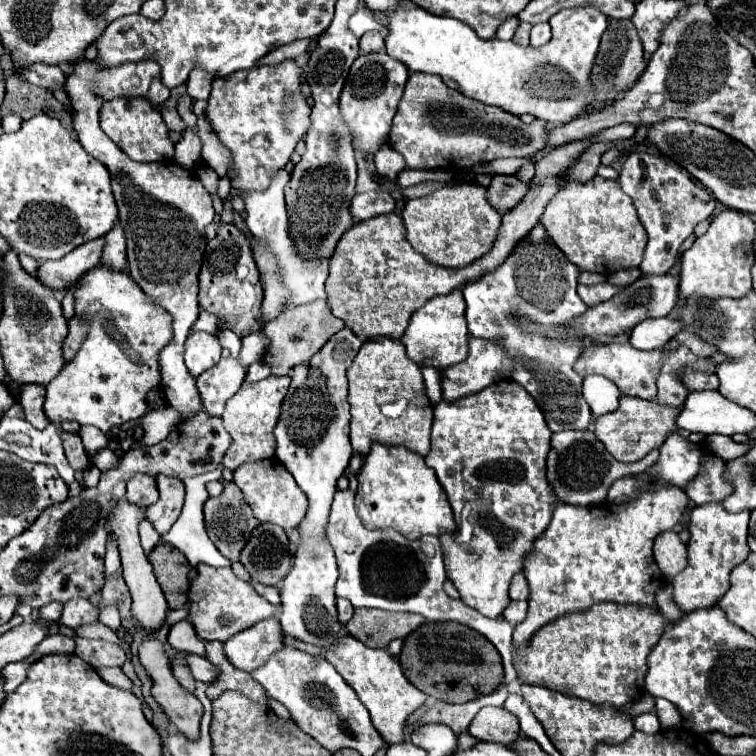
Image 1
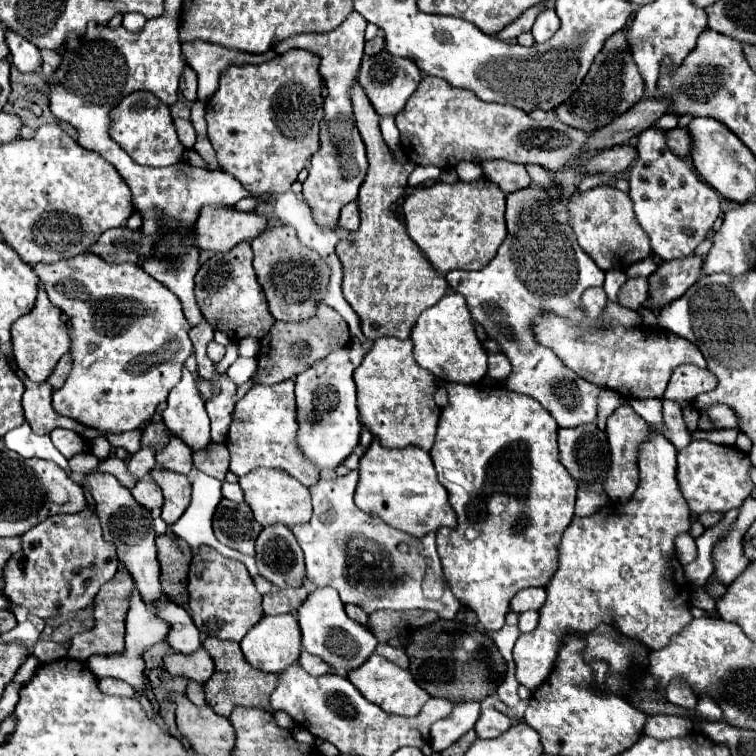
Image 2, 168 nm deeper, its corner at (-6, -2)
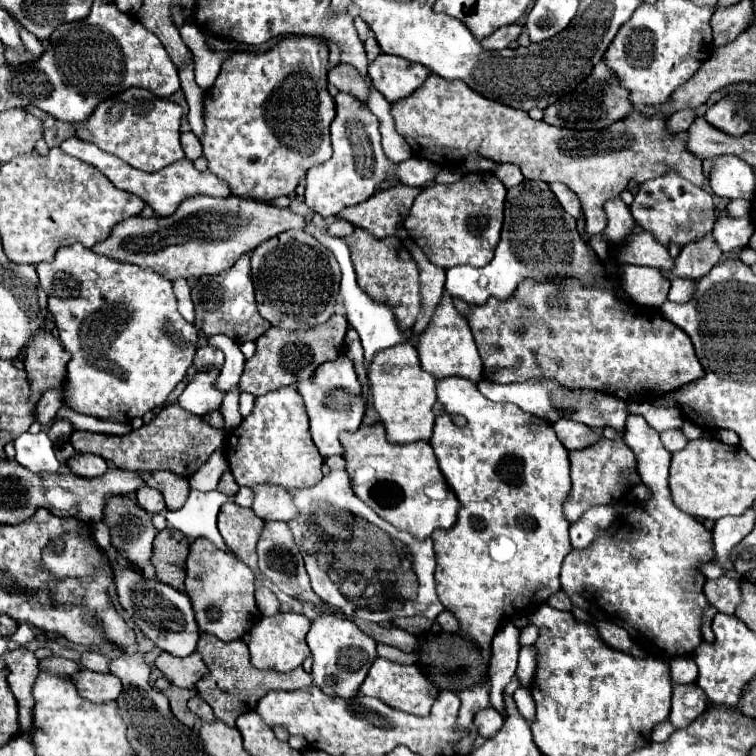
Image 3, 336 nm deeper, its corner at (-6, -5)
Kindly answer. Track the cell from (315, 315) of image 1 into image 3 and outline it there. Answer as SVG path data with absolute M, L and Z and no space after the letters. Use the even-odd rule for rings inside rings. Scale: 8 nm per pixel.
M339 313L331 315L331 319L327 323L313 327L313 329L307 329L307 331L291 331L291 329L271 327L267 333L263 333L255 341L257 351L251 359L245 361L245 371L241 375L239 389L257 397L257 395L275 391L279 387L293 385L299 379L311 377L313 371L321 363L333 361L343 353L345 333L347 333L347 319Z

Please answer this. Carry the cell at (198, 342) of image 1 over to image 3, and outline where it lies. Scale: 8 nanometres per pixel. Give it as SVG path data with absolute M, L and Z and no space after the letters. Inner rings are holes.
M211 345L199 347L195 353L193 365L197 371L211 371L211 369L221 369L223 367L223 353Z

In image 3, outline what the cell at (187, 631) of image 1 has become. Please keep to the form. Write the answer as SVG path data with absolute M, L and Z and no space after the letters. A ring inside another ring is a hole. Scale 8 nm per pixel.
M125 569L117 573L117 597L125 615L129 615L135 625L149 637L161 651L167 651L175 657L187 657L195 653L199 627L195 623L195 613L191 609L191 601L185 593L157 581L145 581L143 575L135 569Z

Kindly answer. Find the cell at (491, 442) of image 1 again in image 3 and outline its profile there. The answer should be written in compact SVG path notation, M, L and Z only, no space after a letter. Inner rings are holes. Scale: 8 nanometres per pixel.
M449 377L437 381L437 399L443 403L445 413L435 419L429 443L447 485L461 503L455 525L447 531L437 529L431 535L437 555L437 591L445 609L457 617L459 633L483 651L489 651L505 619L511 619L513 613L543 605L549 595L561 589L561 563L573 549L571 543L567 543L569 521L563 515L563 505L571 493L569 453L557 439L551 423L519 411L513 403L487 401L477 385L467 379Z

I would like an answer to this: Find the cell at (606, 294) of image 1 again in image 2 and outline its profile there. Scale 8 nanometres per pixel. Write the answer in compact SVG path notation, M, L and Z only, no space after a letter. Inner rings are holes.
M629 278L619 290L619 302L631 310L639 310L649 298L649 278Z

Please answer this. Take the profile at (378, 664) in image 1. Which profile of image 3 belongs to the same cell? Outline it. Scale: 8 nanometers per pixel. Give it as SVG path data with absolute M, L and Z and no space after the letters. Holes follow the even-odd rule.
M377 657L375 663L371 665L365 681L361 683L359 693L375 697L375 699L387 703L393 709L401 709L405 713L413 713L417 717L425 717L431 711L431 705L437 699L439 689L421 675L419 667L415 667L415 665L399 665L399 663L393 663L393 661Z

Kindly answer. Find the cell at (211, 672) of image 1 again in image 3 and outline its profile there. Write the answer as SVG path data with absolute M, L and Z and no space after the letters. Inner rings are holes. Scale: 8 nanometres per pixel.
M161 653L155 661L155 667L177 687L187 687L193 689L199 679L207 675L207 665L203 663L199 653L193 653L189 657L173 657L169 653Z

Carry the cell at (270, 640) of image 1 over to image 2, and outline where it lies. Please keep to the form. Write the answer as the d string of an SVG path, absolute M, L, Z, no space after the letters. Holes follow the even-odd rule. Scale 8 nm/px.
M281 614L281 616L263 616L241 640L241 650L247 662L255 668L265 672L283 672L291 664L297 662L301 654L301 632L295 614Z

